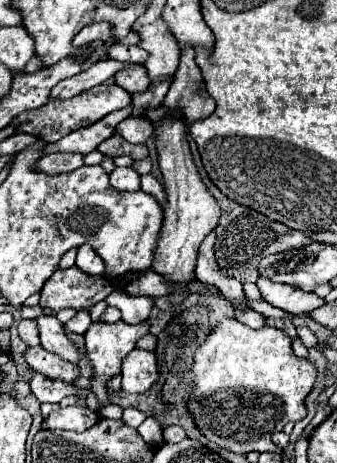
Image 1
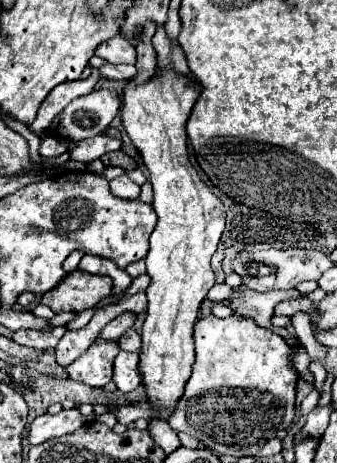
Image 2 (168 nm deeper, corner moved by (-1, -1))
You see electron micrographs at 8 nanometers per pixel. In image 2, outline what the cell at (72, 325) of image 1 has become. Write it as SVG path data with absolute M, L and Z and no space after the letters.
M66 326L55 327L55 331L29 331L29 329L19 329L13 333L13 341L25 347L33 347L37 351L47 351L53 349L59 339L65 335Z

